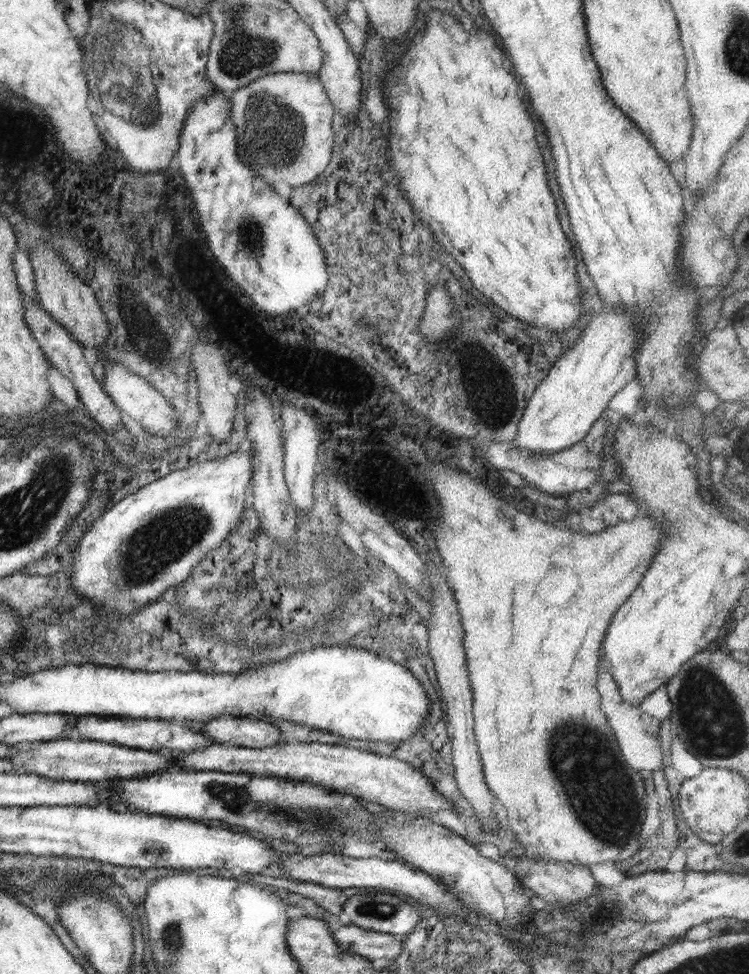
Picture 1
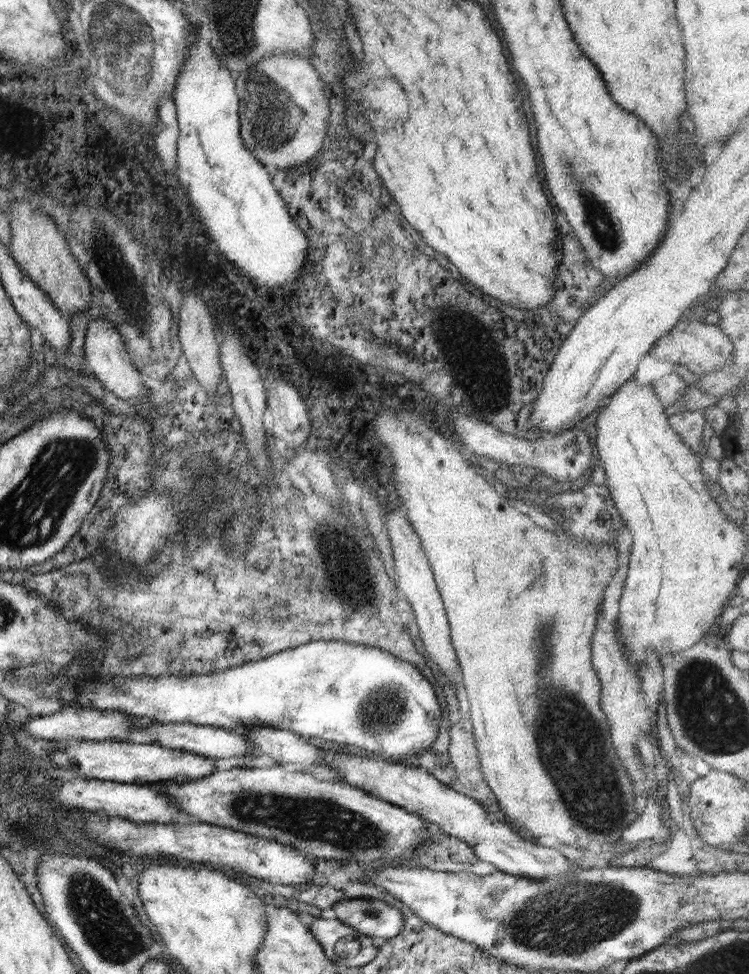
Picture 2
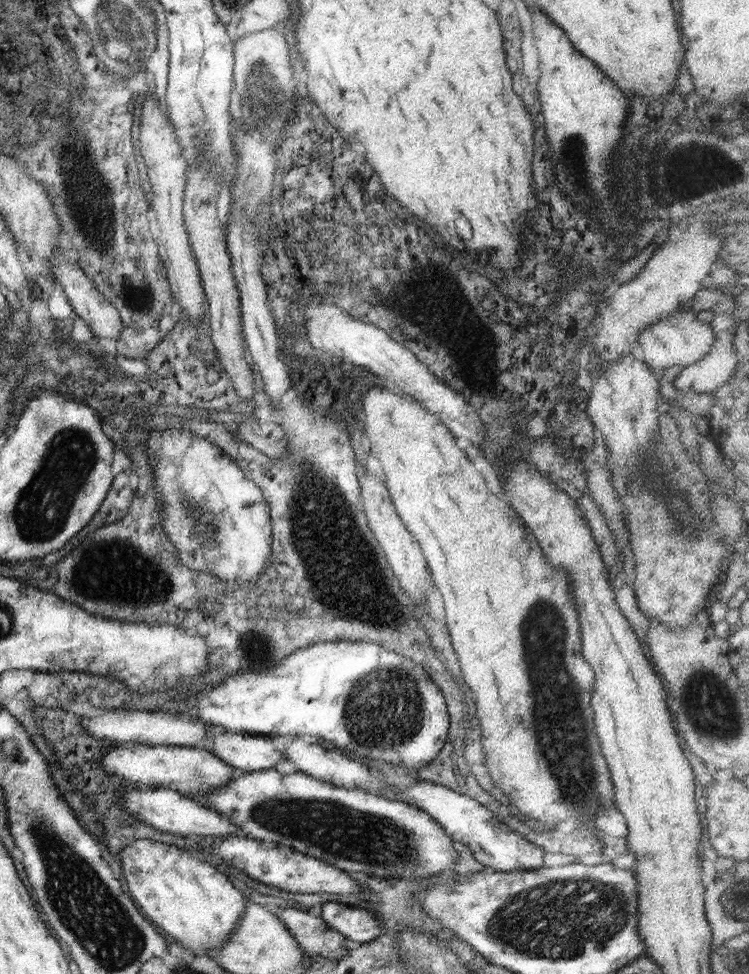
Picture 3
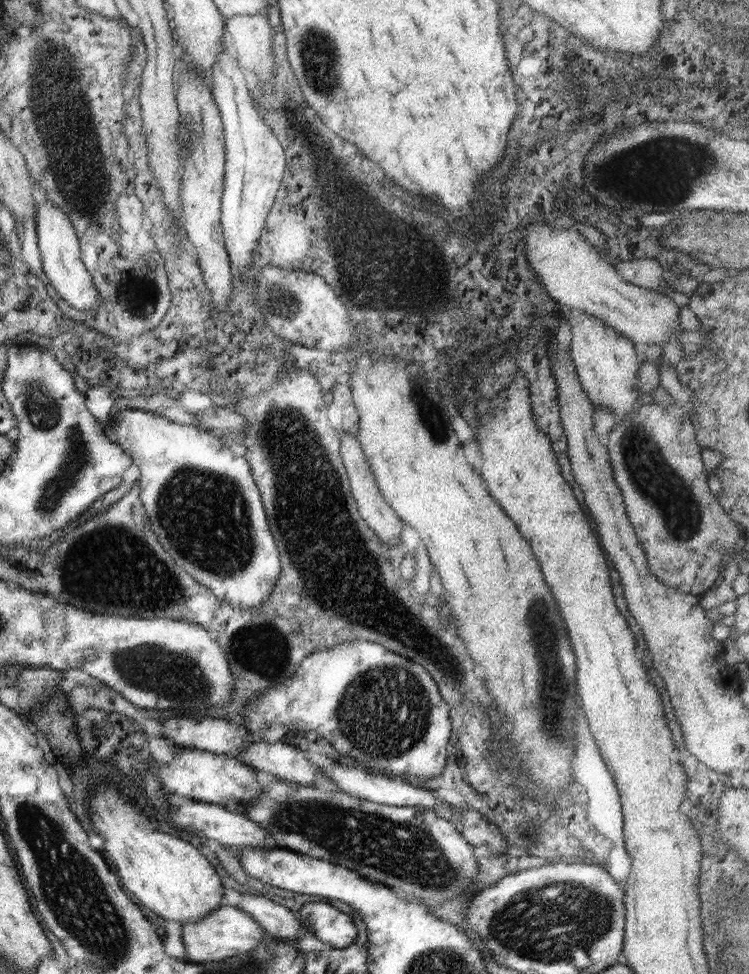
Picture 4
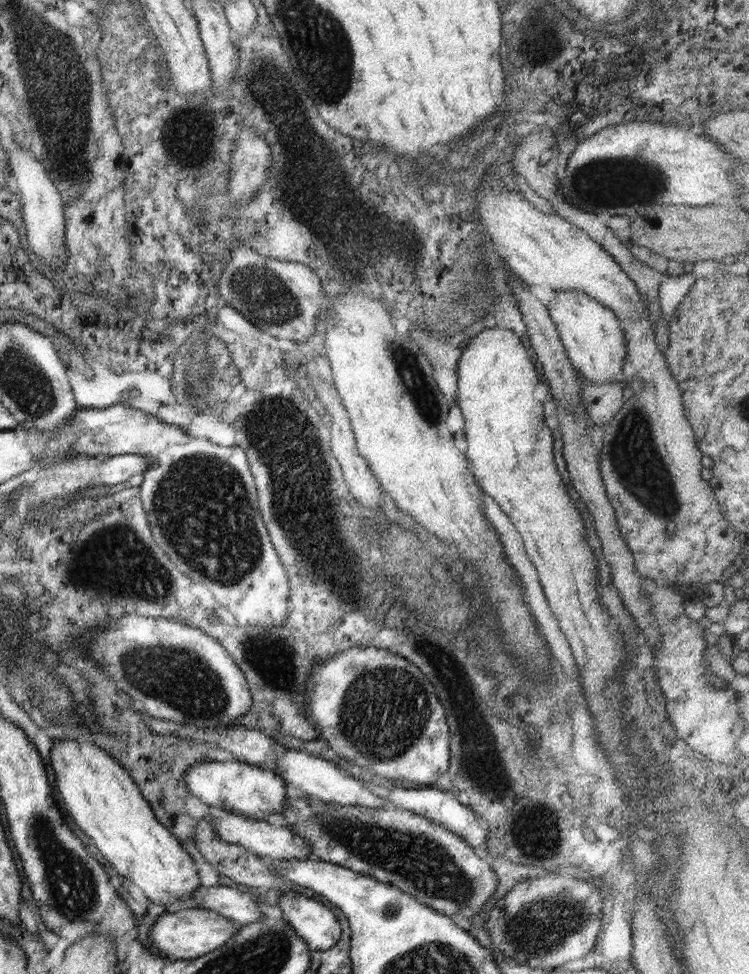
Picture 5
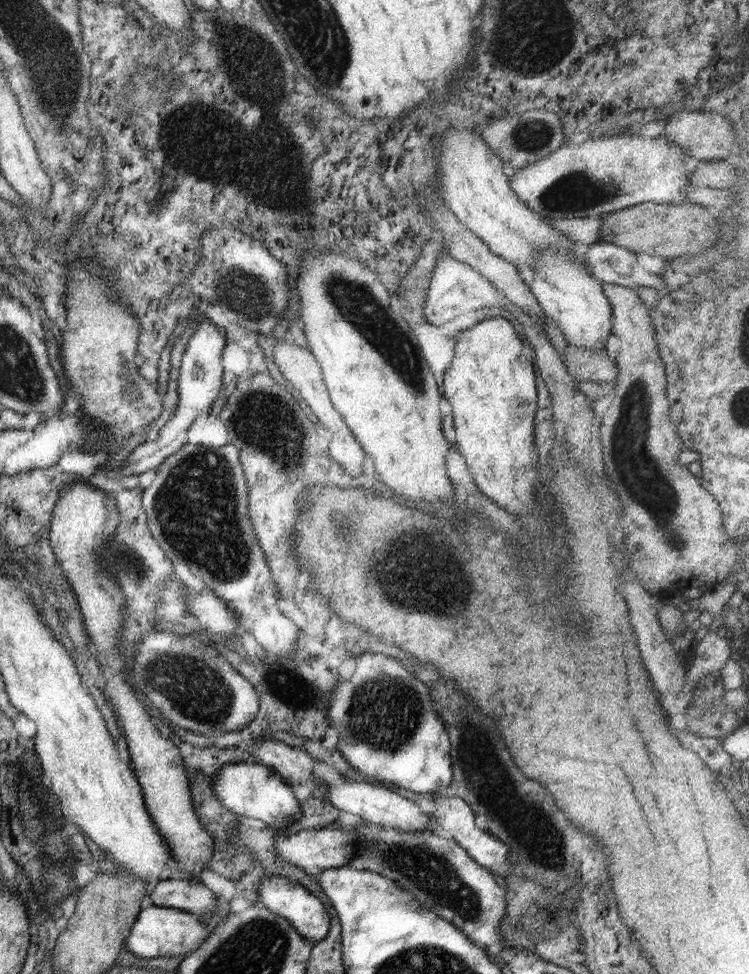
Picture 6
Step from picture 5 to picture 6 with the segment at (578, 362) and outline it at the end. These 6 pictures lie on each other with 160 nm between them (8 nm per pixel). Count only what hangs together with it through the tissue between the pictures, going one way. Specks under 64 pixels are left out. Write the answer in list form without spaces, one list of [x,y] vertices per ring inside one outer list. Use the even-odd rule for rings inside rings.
[[[545,248],[536,258],[537,267],[530,290],[548,318],[561,328],[566,342],[570,345],[590,349],[605,350],[607,336],[612,333],[613,311],[602,285],[573,256],[562,249]]]

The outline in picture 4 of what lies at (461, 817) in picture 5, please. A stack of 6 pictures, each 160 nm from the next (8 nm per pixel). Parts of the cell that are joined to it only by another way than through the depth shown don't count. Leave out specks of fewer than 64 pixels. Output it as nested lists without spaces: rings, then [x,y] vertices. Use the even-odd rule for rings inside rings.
[[[319,764],[322,766],[324,776],[328,776],[332,780],[338,791],[344,792],[350,796],[356,798],[370,800],[372,802],[380,804],[388,804],[392,806],[420,806],[437,811],[446,820],[452,821],[456,824],[457,810],[454,806],[451,806],[442,799],[438,799],[428,791],[428,788],[418,788],[418,786],[412,786],[412,784],[406,784],[406,782],[396,782],[396,780],[390,780],[386,776],[374,776],[374,774],[366,774],[364,770],[356,770],[356,768],[342,768],[338,764]]]

